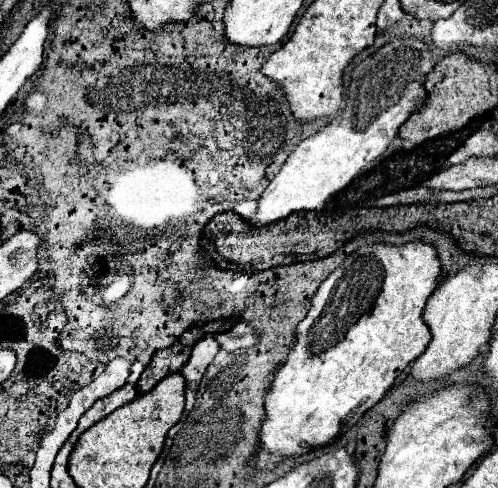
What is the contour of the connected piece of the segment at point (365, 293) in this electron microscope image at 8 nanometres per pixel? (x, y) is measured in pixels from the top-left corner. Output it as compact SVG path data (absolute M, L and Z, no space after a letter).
M413 240L411 244L401 246L375 242L357 248L321 282L311 298L311 308L305 320L297 324L295 346L291 348L287 362L277 370L271 392L265 398L267 418L259 430L261 450L255 458L257 468L273 468L275 462L285 456L299 456L311 446L327 444L337 434L349 430L365 410L385 396L397 376L409 366L409 362L425 352L431 340L431 332L423 320L423 308L433 288L437 288L439 278L441 260L437 250L423 240Z

